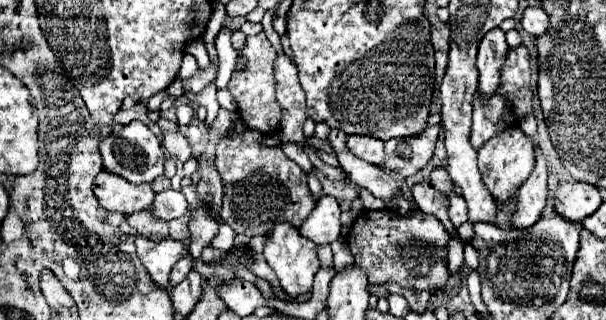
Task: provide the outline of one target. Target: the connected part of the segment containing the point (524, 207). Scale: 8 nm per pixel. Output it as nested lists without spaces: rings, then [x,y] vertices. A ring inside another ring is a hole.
[[[536,146],[536,168],[530,174],[530,178],[522,184],[522,188],[518,190],[518,204],[516,204],[516,212],[512,216],[514,228],[522,230],[532,226],[544,212],[546,206],[546,194],[548,194],[548,162],[540,150],[540,146]]]

